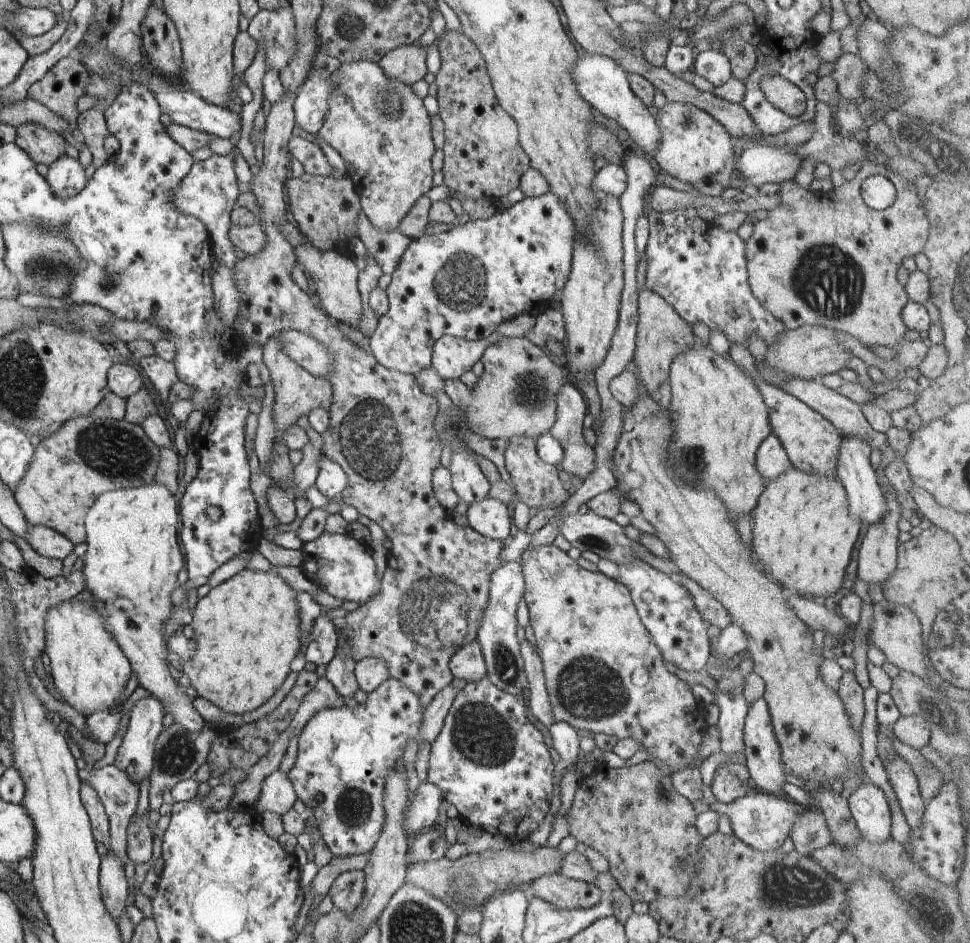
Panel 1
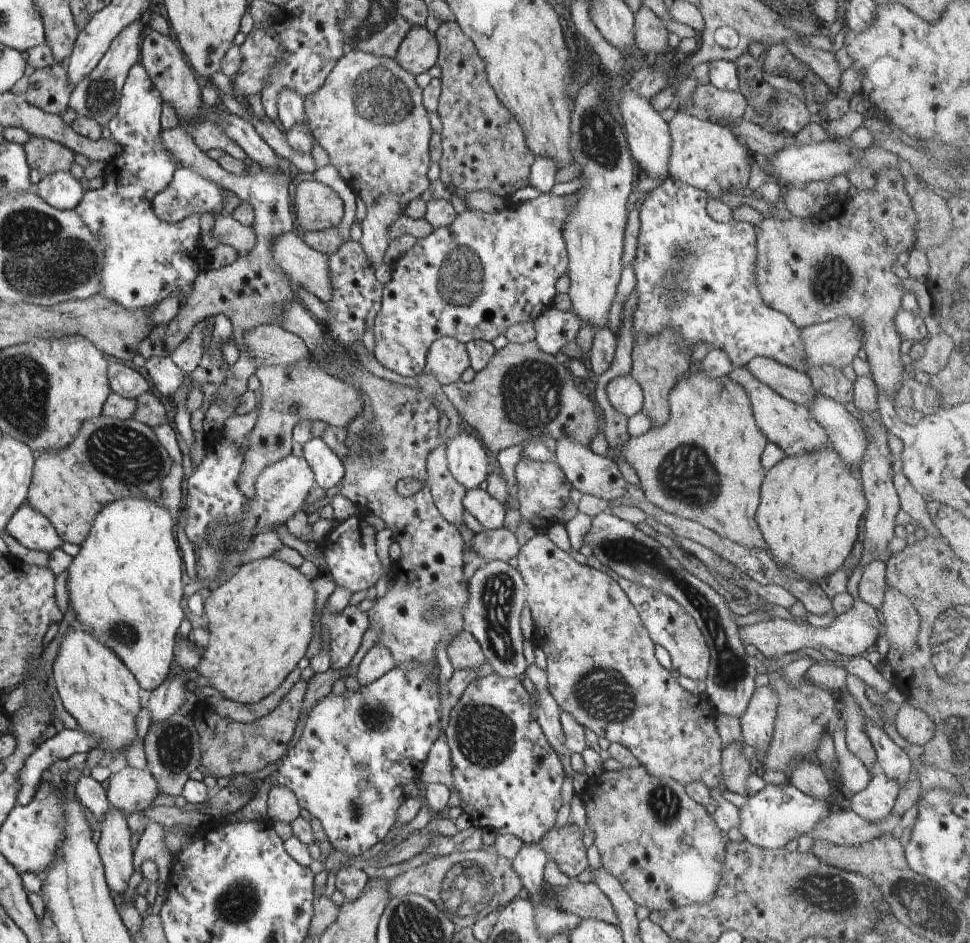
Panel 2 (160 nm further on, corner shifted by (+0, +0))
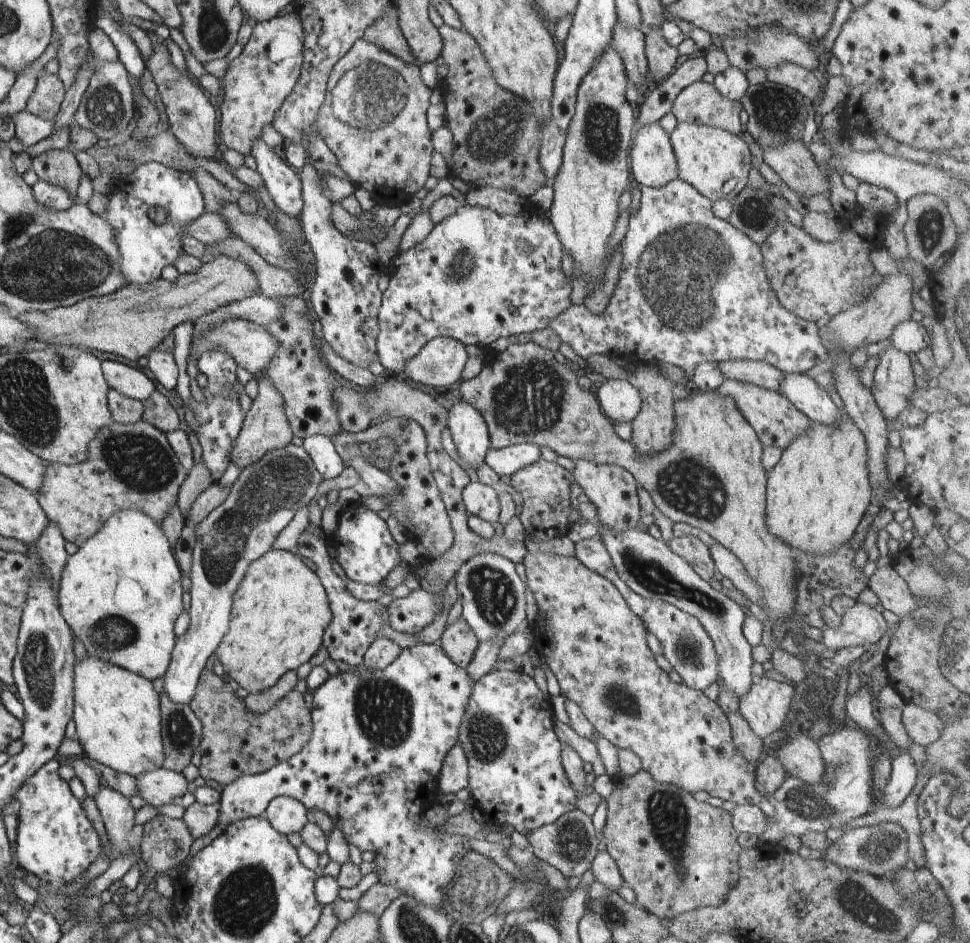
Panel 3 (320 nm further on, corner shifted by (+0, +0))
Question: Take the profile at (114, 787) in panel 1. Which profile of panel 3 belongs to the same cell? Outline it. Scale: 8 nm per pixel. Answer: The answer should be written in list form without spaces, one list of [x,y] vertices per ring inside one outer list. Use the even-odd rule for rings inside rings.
[[[160,768],[134,778],[137,780],[138,795],[153,807],[170,803],[176,796],[182,797],[191,790],[183,771]]]

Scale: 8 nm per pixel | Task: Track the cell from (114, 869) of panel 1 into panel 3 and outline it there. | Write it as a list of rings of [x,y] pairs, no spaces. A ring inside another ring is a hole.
[[[100,785],[94,800],[101,812],[110,844],[114,844],[114,847],[120,851],[121,855],[132,851],[127,836],[135,825],[136,809],[132,807],[128,797],[114,790],[114,787],[110,785]]]

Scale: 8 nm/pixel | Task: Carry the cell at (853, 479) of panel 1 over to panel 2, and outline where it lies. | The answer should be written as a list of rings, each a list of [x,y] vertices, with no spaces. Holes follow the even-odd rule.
[[[824,395],[815,396],[810,412],[826,431],[828,442],[858,472],[867,443],[860,421],[844,405]]]

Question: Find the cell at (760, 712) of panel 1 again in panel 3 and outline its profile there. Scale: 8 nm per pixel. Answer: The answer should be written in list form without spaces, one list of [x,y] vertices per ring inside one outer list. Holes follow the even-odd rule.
[[[755,677],[748,692],[739,698],[740,714],[761,738],[780,730],[791,708],[795,686],[786,681]]]

